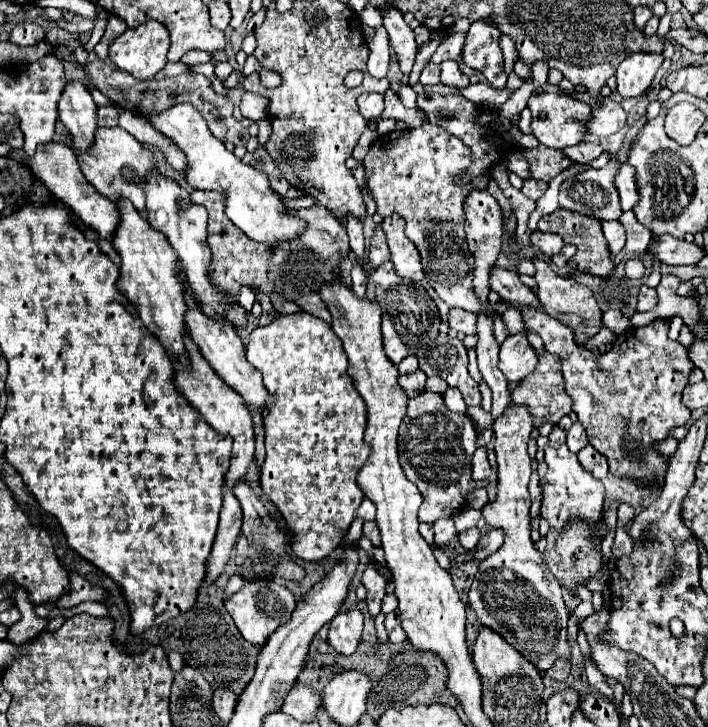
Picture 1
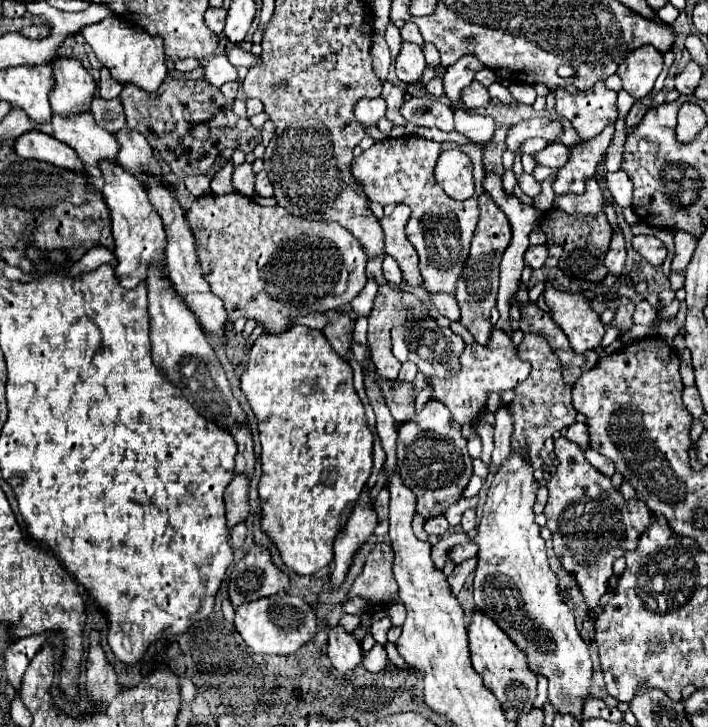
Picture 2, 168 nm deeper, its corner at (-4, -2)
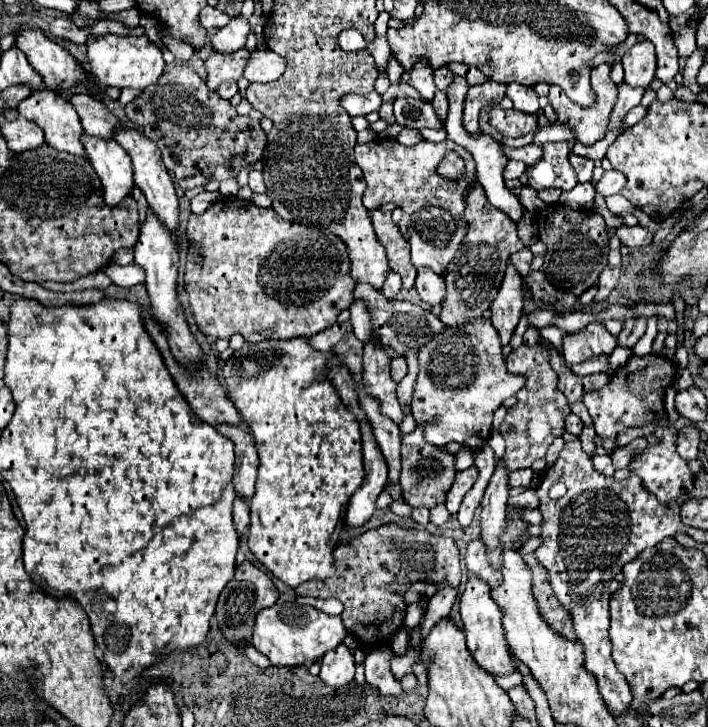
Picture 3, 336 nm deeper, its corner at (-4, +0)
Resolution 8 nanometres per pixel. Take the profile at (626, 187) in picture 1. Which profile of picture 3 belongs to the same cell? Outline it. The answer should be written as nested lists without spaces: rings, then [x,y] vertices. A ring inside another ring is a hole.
[[[607,171],[603,173],[601,181],[597,183],[597,193],[599,195],[615,195],[615,193],[621,193],[621,189],[625,187],[625,175],[619,173],[619,171]]]

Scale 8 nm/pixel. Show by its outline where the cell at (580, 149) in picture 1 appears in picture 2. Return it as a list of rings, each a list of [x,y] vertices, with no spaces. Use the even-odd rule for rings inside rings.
[[[555,141],[555,143],[547,145],[543,151],[535,153],[537,165],[551,167],[551,169],[561,167],[561,163],[565,163],[565,159],[569,159],[569,151],[565,151],[565,145],[561,141]]]

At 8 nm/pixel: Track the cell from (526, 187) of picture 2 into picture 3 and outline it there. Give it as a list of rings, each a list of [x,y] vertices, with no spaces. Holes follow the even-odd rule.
[[[509,161],[507,163],[507,167],[505,167],[505,179],[509,179],[509,181],[513,181],[513,179],[519,179],[523,173],[525,173],[525,163],[521,163],[521,161]]]

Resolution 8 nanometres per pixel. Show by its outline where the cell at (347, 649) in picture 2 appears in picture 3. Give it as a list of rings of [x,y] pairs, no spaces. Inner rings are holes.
[[[345,643],[337,645],[337,649],[331,649],[329,653],[323,655],[319,673],[323,683],[331,687],[343,687],[353,681],[353,675],[355,675],[355,657]]]

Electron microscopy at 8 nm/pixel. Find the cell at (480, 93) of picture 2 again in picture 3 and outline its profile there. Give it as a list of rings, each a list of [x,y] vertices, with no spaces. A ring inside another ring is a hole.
[[[485,81],[481,85],[473,85],[469,87],[467,99],[465,99],[465,109],[463,109],[463,125],[469,133],[477,135],[479,133],[479,111],[481,107],[489,107],[489,105],[499,105],[499,101],[505,97],[505,83],[497,83],[497,81]]]

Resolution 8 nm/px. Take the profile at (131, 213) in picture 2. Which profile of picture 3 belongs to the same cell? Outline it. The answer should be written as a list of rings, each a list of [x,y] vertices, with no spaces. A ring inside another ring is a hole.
[[[83,135],[81,139],[87,157],[97,171],[101,185],[103,185],[103,197],[107,205],[119,205],[125,197],[131,195],[135,181],[133,181],[133,165],[129,161],[129,155],[117,141],[103,141],[97,137]]]

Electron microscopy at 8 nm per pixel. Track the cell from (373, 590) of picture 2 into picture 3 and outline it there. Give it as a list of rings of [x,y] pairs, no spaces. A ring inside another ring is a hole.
[[[395,523],[371,529],[335,549],[335,575],[327,581],[301,583],[295,591],[301,597],[335,597],[345,605],[341,613],[349,633],[365,645],[387,643],[405,619],[403,593],[415,581],[437,583],[439,587],[461,583],[461,553],[453,539],[429,535],[427,531],[403,529]]]

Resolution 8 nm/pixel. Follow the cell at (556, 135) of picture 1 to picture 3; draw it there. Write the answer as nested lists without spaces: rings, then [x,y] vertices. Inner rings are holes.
[[[499,105],[491,107],[489,123],[503,135],[503,137],[523,137],[537,129],[537,117],[531,113],[523,113],[517,109],[503,111]]]

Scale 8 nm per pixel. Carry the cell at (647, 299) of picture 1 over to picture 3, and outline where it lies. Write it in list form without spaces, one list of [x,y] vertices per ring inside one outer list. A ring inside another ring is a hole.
[[[629,317],[623,321],[623,331],[619,333],[619,345],[633,347],[645,333],[647,319],[645,317]]]

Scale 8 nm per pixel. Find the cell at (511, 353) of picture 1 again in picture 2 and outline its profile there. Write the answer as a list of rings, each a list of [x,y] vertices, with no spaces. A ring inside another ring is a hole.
[[[499,329],[491,331],[491,339],[487,345],[471,343],[465,345],[461,357],[459,357],[461,369],[451,379],[429,379],[429,387],[433,389],[431,399],[441,401],[453,415],[453,421],[459,425],[477,425],[479,413],[487,405],[487,399],[491,393],[505,393],[509,389],[515,389],[521,381],[529,377],[529,363],[517,359],[517,349],[511,345],[511,337],[505,335]]]

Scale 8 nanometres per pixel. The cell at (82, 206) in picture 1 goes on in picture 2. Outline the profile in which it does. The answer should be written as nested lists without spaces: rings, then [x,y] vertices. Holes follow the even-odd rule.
[[[27,131],[15,139],[15,153],[19,157],[35,157],[39,161],[53,163],[57,167],[69,167],[75,171],[83,171],[75,151],[65,143],[53,139],[41,131]]]

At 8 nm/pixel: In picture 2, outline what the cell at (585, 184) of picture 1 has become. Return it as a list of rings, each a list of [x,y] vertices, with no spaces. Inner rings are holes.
[[[609,123],[603,131],[609,135],[601,135],[601,143],[597,139],[591,141],[577,141],[579,145],[569,147],[569,161],[557,171],[553,181],[555,193],[583,193],[585,181],[595,175],[595,167],[601,161],[601,155],[605,155],[607,145],[611,143],[611,137],[615,135],[615,123]],[[603,137],[607,137],[603,141]]]

